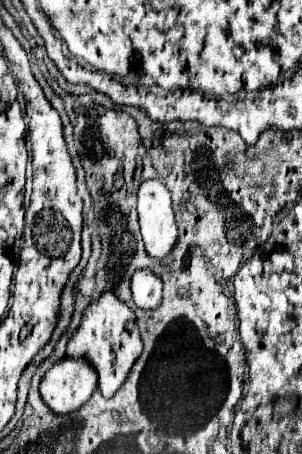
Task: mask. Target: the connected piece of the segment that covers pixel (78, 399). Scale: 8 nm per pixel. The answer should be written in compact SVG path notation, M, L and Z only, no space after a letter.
M84 357L62 359L44 375L40 397L56 415L62 415L72 413L86 403L96 387L96 369L92 369Z

